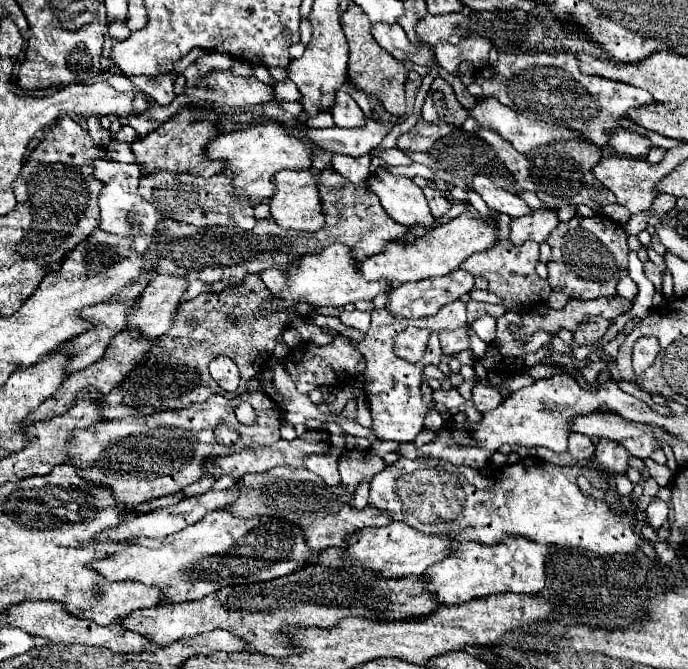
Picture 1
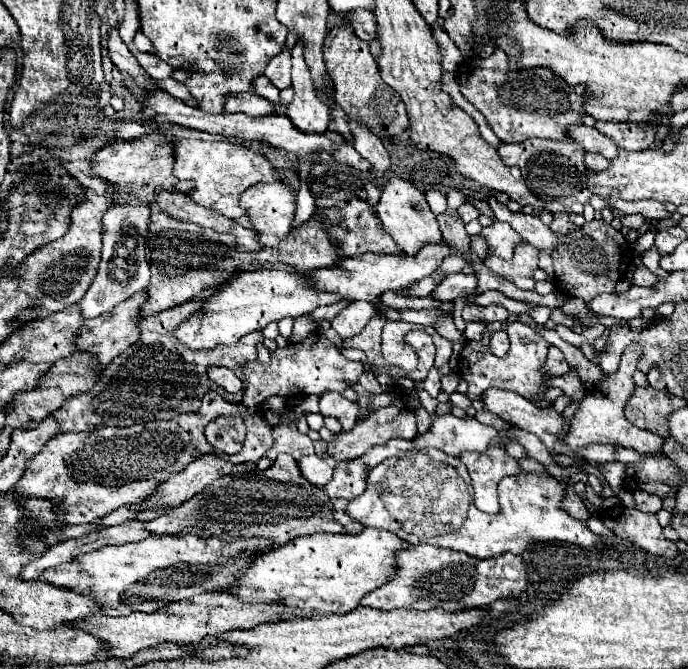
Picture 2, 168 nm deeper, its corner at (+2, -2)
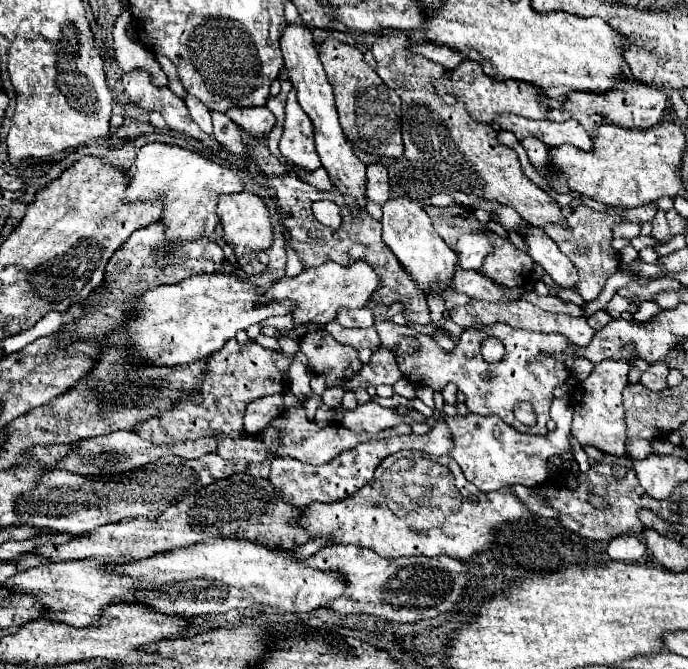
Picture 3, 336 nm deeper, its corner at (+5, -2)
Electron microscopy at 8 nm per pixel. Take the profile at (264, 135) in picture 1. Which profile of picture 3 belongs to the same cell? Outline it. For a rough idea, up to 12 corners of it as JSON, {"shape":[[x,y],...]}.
{"shape":[[146,143],[128,201],[164,197],[168,239],[210,237],[236,167]]}

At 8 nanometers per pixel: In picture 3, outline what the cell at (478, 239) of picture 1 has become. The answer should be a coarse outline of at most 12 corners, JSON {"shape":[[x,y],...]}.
{"shape":[[366,261],[282,277],[262,297],[296,301],[294,321],[326,325],[364,307],[380,275]]}

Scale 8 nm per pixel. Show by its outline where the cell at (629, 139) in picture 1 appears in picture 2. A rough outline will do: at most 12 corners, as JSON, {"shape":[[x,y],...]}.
{"shape":[[573,125],[567,137],[583,151],[615,159],[619,149],[595,127]]}

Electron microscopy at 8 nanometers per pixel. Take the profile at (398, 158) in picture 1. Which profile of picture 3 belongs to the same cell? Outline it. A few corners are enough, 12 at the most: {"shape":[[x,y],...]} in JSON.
{"shape":[[312,29],[280,35],[322,167],[346,205],[364,207],[366,165],[338,123]]}

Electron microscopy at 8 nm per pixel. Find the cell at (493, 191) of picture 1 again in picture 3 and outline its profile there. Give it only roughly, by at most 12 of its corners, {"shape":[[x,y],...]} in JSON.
{"shape":[[538,227],[520,233],[528,255],[566,289],[578,273]]}

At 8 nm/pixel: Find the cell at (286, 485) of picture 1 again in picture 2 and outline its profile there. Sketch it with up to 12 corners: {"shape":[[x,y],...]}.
{"shape":[[283,453],[213,481],[147,521],[159,537],[205,521],[281,523],[281,543],[343,533]]}

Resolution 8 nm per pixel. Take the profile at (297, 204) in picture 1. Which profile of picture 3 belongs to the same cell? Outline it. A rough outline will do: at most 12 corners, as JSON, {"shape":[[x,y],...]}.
{"shape":[[252,191],[222,195],[218,215],[234,257],[272,245],[274,225]]}

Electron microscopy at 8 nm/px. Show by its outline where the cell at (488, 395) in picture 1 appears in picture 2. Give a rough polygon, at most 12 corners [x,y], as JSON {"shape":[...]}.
{"shape":[[489,391],[483,405],[513,427],[535,433],[564,466],[578,460],[559,455],[553,443],[563,415],[535,407],[513,391]]}

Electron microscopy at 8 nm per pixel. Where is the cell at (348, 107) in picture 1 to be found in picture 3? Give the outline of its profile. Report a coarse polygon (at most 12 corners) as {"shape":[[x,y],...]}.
{"shape":[[370,163],[366,173],[366,199],[390,199],[388,167]]}

